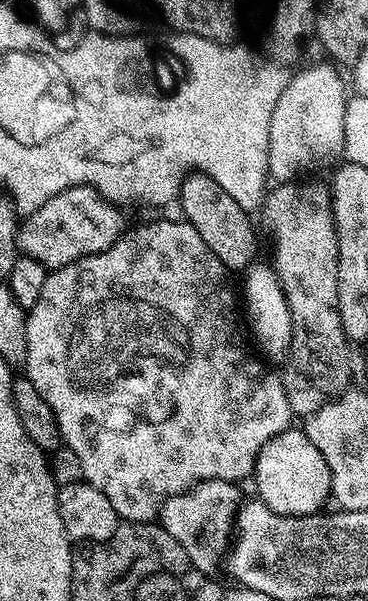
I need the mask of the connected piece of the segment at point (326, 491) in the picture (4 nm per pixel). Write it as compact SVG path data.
M290 429L271 437L253 466L252 482L257 482L260 502L280 515L303 517L315 515L331 499L331 469L323 461L323 453L311 445L304 430Z

